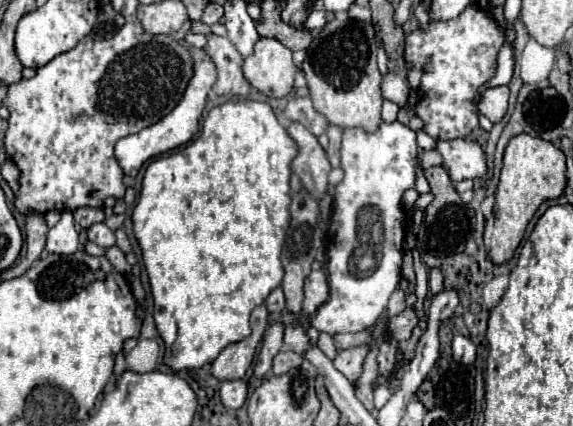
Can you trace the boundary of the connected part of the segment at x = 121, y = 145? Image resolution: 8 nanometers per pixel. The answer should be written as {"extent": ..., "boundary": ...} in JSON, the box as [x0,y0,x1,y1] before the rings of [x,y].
{"extent":[116,46,216,176],"boundary":[[[188,46],[188,50],[190,50],[190,56],[194,58],[194,78],[190,78],[190,86],[186,86],[186,94],[182,96],[182,102],[178,102],[178,106],[174,106],[174,110],[170,114],[166,114],[166,118],[158,120],[154,126],[148,126],[144,130],[130,134],[126,138],[120,138],[116,142],[116,160],[122,166],[124,174],[128,174],[128,176],[136,176],[140,166],[146,160],[186,144],[198,132],[198,120],[202,118],[202,112],[206,106],[206,96],[208,96],[212,84],[216,82],[216,70],[214,70],[214,62],[210,62],[210,56],[204,50],[194,48],[194,46]]]}

